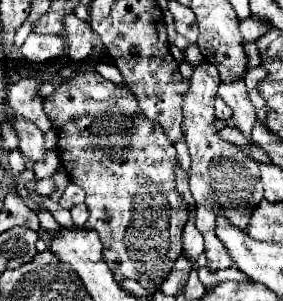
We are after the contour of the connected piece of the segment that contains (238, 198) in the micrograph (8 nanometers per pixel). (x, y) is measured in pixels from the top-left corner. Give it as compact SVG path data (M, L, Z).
M204 62L204 64L196 66L194 74L190 78L190 90L184 96L184 120L182 120L184 140L188 144L190 158L192 158L188 182L190 182L190 192L196 200L196 228L204 236L206 252L214 252L210 256L212 259L213 254L213 259L209 259L206 264L206 268L210 272L234 268L234 262L222 242L221 246L218 245L220 240L216 238L215 234L216 218L226 216L230 220L230 224L236 224L240 230L246 230L246 226L250 222L250 212L230 212L230 210L252 210L264 198L258 162L250 160L238 146L222 140L218 136L218 130L214 128L214 120L216 120L214 98L216 98L218 86L220 86L220 76L212 64Z

